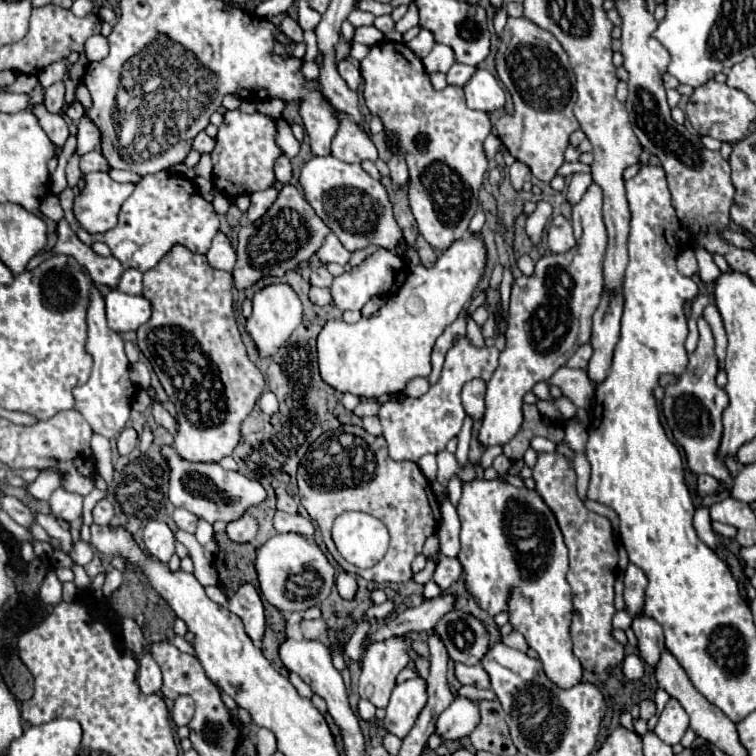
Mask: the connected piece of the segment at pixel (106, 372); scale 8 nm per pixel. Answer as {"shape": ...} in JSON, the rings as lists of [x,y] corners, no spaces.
{"shape":[[[97,289],[91,291],[87,325],[89,325],[89,329],[87,329],[85,351],[93,357],[93,371],[91,371],[91,377],[87,379],[87,383],[73,387],[75,409],[89,423],[93,433],[113,439],[119,435],[119,431],[125,429],[125,423],[127,423],[129,411],[131,411],[131,401],[133,401],[133,395],[137,393],[137,387],[129,379],[129,361],[123,351],[123,339],[119,333],[109,329],[109,325],[105,321],[105,301]]]}

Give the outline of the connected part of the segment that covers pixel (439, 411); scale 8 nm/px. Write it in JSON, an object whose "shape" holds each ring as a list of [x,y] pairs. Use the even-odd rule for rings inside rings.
{"shape":[[[459,337],[445,357],[441,379],[435,385],[431,385],[423,397],[389,399],[387,403],[383,403],[377,417],[383,425],[383,437],[389,447],[389,457],[393,461],[419,461],[419,457],[425,453],[443,451],[447,441],[459,435],[465,419],[465,411],[459,397],[461,387],[471,379],[489,381],[489,377],[497,369],[497,359],[499,359],[497,347],[477,349],[467,341],[467,337]]]}

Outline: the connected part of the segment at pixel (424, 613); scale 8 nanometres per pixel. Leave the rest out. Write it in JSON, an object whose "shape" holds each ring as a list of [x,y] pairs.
{"shape":[[[447,593],[447,595],[439,595],[435,599],[423,601],[419,607],[411,607],[403,613],[397,615],[395,621],[391,621],[389,625],[383,625],[381,629],[377,629],[369,641],[379,641],[379,639],[387,639],[393,635],[407,635],[413,631],[433,631],[435,623],[449,611],[453,611],[457,601],[455,593]]]}

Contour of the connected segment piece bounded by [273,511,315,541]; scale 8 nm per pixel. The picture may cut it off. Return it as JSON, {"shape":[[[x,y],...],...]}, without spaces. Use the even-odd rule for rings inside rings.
{"shape":[[[277,511],[273,525],[279,533],[297,533],[297,535],[303,535],[313,541],[313,533],[315,533],[313,523],[301,515],[287,515],[287,513]]]}

